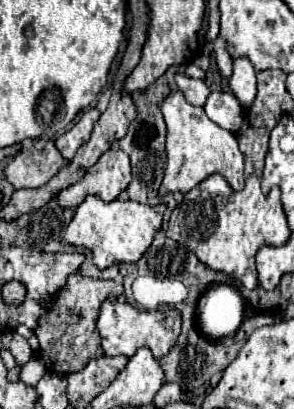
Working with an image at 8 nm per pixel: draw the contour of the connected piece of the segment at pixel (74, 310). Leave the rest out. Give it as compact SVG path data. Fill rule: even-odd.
M77 271L67 279L65 287L61 287L55 293L53 299L43 301L45 313L39 317L35 335L39 337L39 357L45 363L47 371L71 375L81 371L89 359L99 357L103 353L101 337L97 333L99 307L105 299L119 297L121 293L123 293L121 283L113 279L91 279Z

